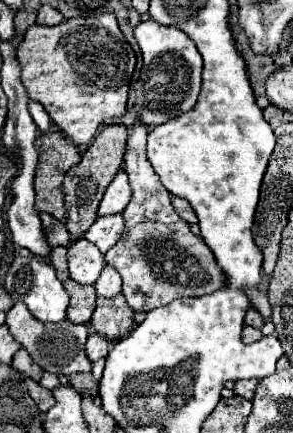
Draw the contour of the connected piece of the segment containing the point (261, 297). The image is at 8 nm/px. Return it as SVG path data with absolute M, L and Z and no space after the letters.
M251 289L251 291L247 291L247 295L249 295L249 299L251 299L251 305L263 315L265 321L269 321L269 317L271 317L271 307L269 307L269 301L267 301L267 293L261 291L261 289Z

